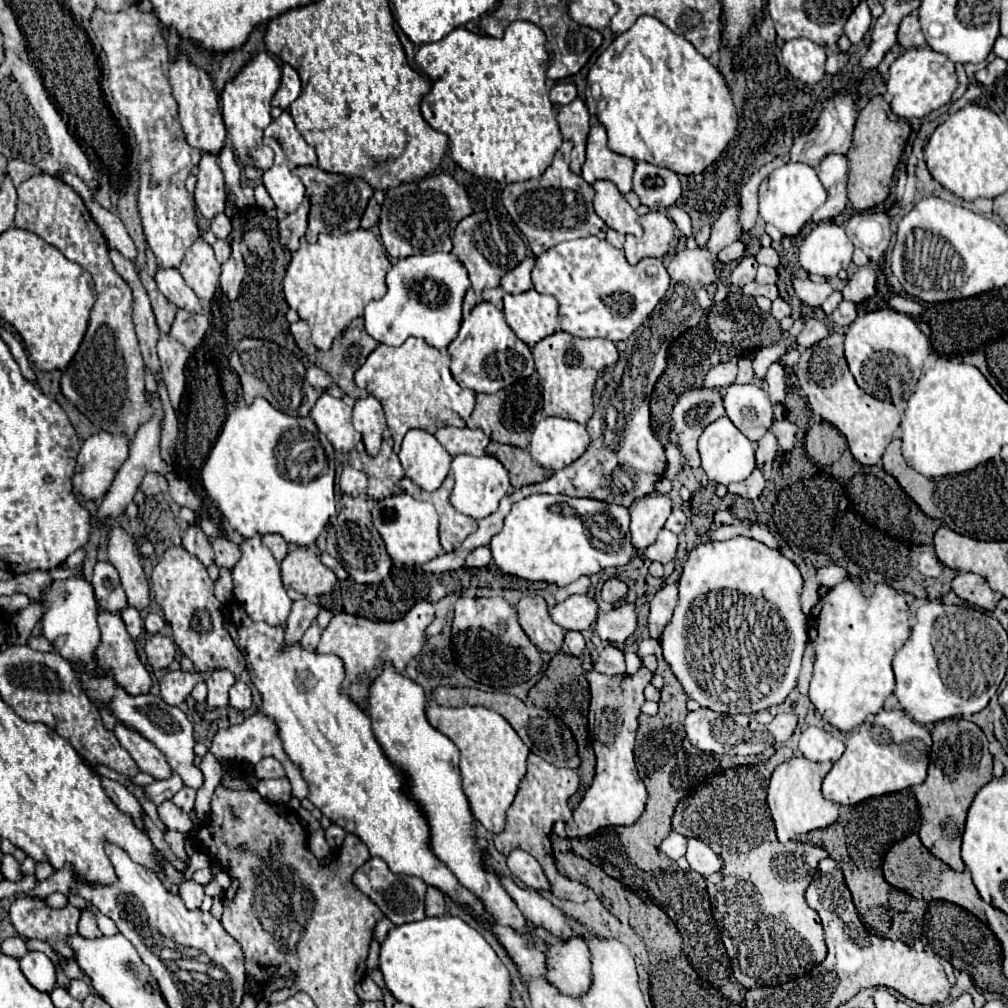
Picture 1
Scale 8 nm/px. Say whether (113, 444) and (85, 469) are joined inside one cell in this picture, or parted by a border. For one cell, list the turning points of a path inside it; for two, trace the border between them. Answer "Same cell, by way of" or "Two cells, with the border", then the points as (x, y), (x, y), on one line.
Same cell, by way of (101, 460)

